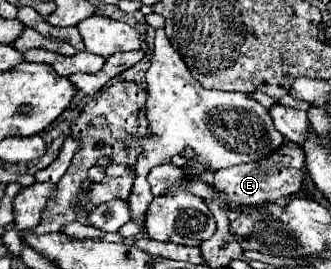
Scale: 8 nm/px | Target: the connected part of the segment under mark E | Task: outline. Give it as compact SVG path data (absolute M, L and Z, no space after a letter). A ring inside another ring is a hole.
M284 141L272 155L264 157L262 161L250 161L234 167L226 167L216 171L214 175L214 187L224 193L226 203L230 209L234 207L260 207L264 203L272 203L280 197L294 195L304 189L304 177L306 177L306 155L304 149L296 143Z

